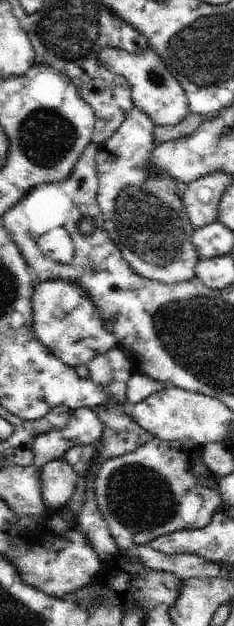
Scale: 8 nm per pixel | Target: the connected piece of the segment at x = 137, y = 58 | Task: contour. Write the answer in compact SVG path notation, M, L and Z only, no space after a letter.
M108 46L100 50L98 62L110 72L122 75L128 80L134 106L140 108L155 125L178 126L190 114L184 88L178 84L178 80L167 69L165 61L152 47L149 46L142 54L138 54Z

